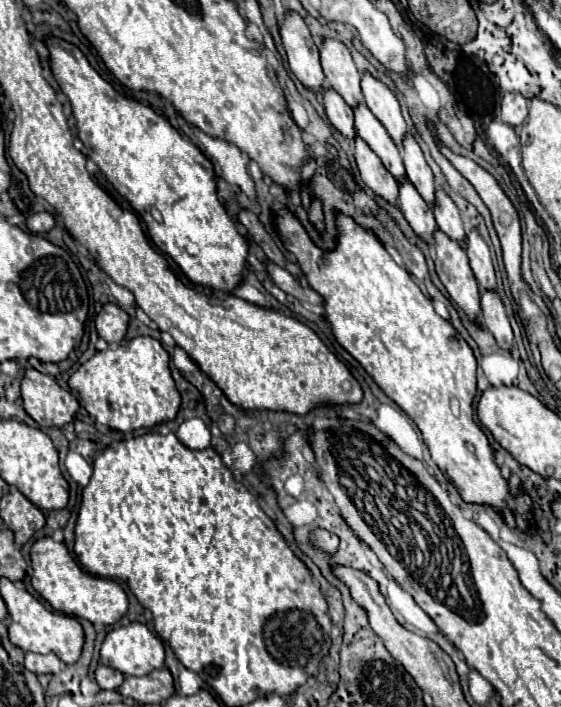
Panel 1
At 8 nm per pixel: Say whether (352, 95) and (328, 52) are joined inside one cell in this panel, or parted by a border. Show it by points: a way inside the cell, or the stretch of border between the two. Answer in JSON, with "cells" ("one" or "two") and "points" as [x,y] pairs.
{"cells":"one","points":[[336,75]]}

